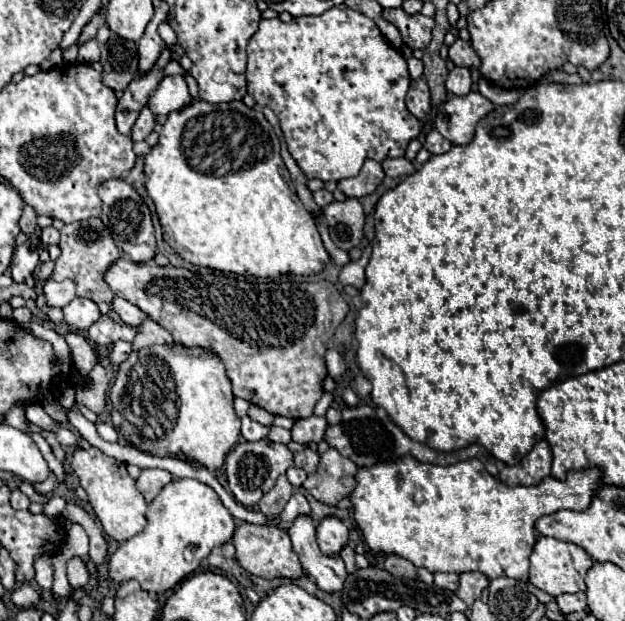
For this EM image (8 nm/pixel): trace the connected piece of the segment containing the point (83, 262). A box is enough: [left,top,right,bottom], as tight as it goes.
[51,219,121,303]

